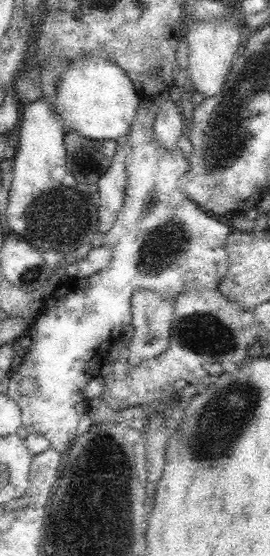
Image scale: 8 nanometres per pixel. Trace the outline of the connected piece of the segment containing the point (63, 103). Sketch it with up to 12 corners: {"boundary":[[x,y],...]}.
{"boundary":[[76,57],[57,84],[62,131],[120,140],[142,98],[108,59]]}

